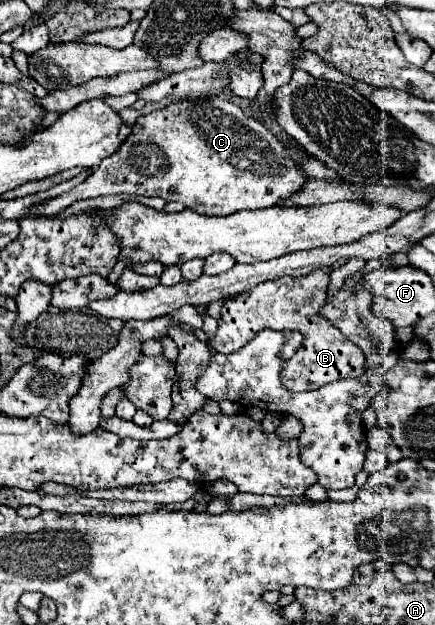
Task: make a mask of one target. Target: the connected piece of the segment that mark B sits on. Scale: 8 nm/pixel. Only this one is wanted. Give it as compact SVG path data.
M328 268L316 270L310 276L302 278L276 278L254 286L248 292L242 292L236 298L228 298L222 306L222 316L218 320L218 330L214 336L214 348L222 354L230 354L240 350L248 340L252 340L262 328L284 330L292 328L302 332L304 344L296 354L286 362L282 376L284 386L296 392L316 390L324 384L356 378L364 372L364 354L352 344L328 318L320 314L320 306L326 302L326 286L328 286Z

